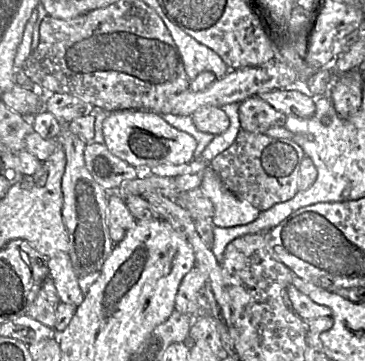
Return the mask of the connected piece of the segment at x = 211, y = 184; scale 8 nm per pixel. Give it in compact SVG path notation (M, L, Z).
M211 166L205 169L200 188L213 203L211 223L216 227L245 225L253 222L260 214L257 208L228 190Z

